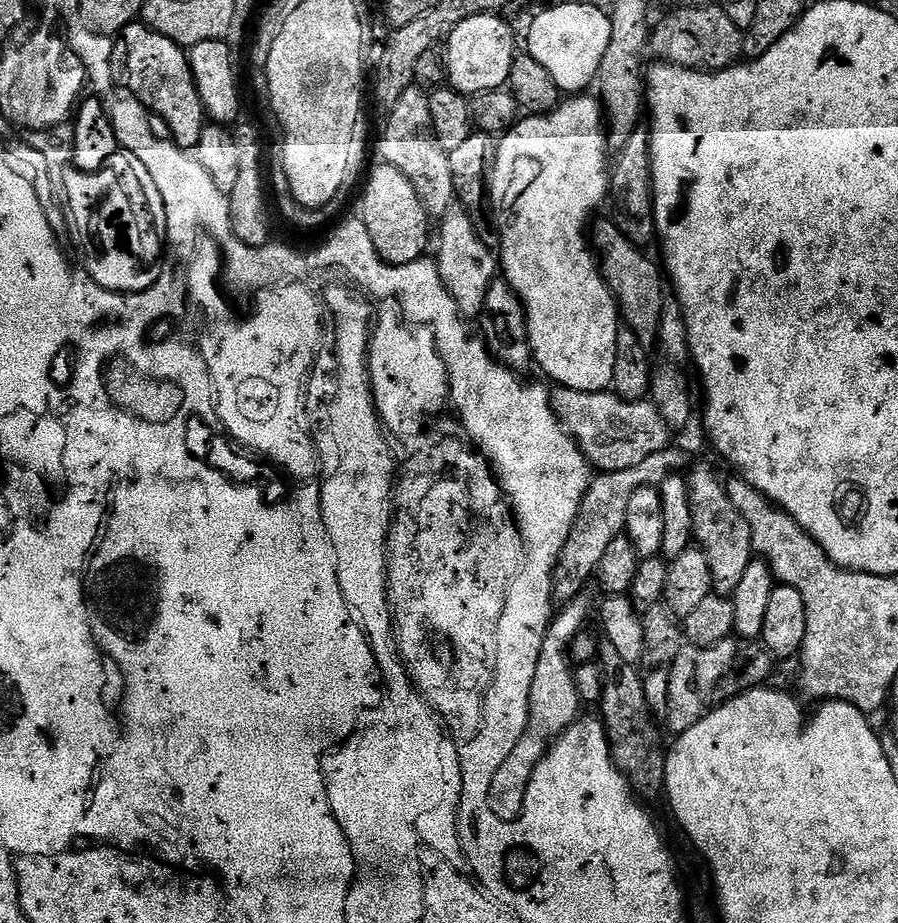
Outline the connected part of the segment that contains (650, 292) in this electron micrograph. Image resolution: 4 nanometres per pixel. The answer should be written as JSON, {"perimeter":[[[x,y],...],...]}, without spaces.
{"perimeter":[[[613,219],[599,220],[595,221],[595,224],[597,223],[595,247],[598,252],[598,247],[600,247],[599,255],[602,257],[604,278],[608,281],[613,295],[618,299],[621,317],[627,327],[629,325],[636,331],[635,337],[639,341],[655,341],[660,331],[663,296],[666,293],[662,274],[657,264],[647,256],[648,252],[628,240],[615,225]]]}

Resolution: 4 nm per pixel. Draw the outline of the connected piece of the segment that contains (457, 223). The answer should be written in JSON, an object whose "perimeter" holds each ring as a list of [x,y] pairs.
{"perimeter":[[[449,211],[443,217],[440,228],[440,256],[438,267],[440,277],[448,285],[456,301],[460,303],[465,313],[480,312],[486,302],[486,294],[493,280],[498,276],[498,256],[492,252],[489,241],[482,239],[477,221],[472,221],[464,212]]]}

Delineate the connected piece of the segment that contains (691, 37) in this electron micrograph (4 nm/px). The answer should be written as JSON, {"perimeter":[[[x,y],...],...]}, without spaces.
{"perimeter":[[[689,6],[689,8],[676,8],[661,24],[655,25],[652,34],[651,51],[657,52],[657,57],[665,61],[678,64],[683,68],[699,68],[701,72],[721,72],[724,68],[731,68],[732,65],[741,63],[740,56],[746,52],[745,29],[736,24],[730,16],[727,8],[718,6]]]}

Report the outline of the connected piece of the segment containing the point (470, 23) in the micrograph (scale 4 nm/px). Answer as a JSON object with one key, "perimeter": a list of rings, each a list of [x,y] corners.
{"perimeter":[[[490,12],[471,16],[458,22],[458,26],[448,36],[446,44],[450,48],[449,81],[456,91],[475,94],[482,90],[503,88],[508,84],[518,49],[516,36],[502,17],[503,15]]]}

